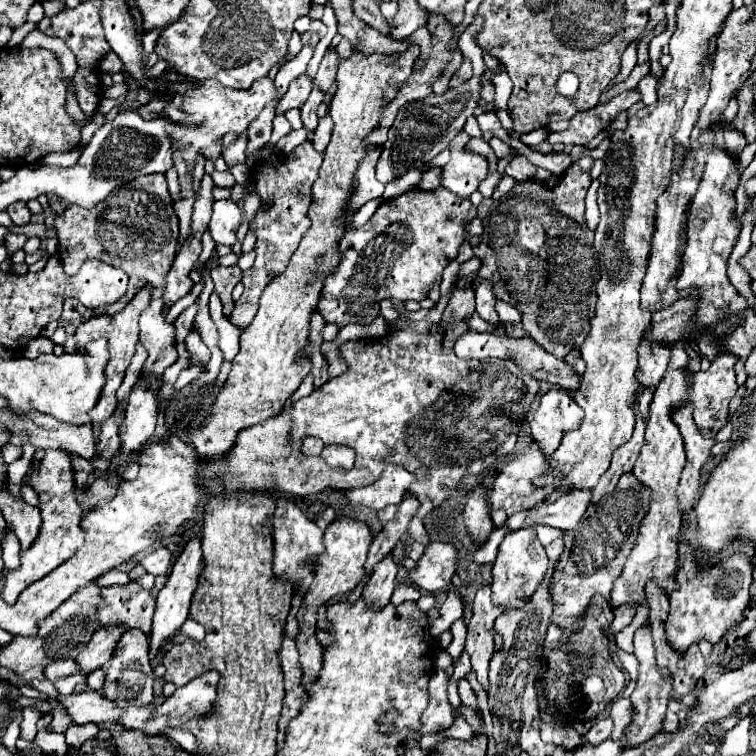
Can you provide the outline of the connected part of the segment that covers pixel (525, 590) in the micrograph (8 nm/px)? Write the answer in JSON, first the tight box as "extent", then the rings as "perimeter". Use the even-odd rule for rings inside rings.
{"extent":[492,529,548,611],"perimeter":[[[518,529],[512,531],[504,537],[504,541],[500,543],[498,549],[498,557],[492,569],[492,597],[494,597],[494,605],[502,605],[506,611],[508,609],[522,609],[524,601],[528,601],[536,587],[540,585],[540,581],[544,579],[548,571],[548,557],[546,551],[542,547],[542,543],[536,537],[534,529]]]}

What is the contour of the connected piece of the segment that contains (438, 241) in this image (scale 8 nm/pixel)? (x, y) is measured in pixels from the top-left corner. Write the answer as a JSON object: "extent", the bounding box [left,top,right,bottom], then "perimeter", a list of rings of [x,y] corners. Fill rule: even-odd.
{"extent":[318,187,476,327],"perimeter":[[[442,187],[434,191],[412,189],[396,199],[384,201],[366,227],[348,229],[346,237],[342,237],[342,261],[338,269],[334,269],[334,273],[330,273],[330,277],[324,281],[322,299],[318,301],[320,315],[338,327],[348,323],[372,323],[380,313],[380,301],[386,297],[396,297],[400,301],[426,299],[432,285],[442,279],[444,267],[456,259],[458,249],[466,239],[464,223],[472,219],[476,219],[476,207]]]}

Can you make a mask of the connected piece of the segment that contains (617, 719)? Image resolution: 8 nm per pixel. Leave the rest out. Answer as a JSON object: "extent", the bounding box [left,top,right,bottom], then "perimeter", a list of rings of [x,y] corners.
{"extent":[610,705,632,741],"perimeter":[[[612,705],[610,717],[614,721],[614,729],[612,729],[612,735],[610,737],[618,741],[618,737],[624,735],[624,727],[630,723],[632,709],[630,709],[630,705]]]}

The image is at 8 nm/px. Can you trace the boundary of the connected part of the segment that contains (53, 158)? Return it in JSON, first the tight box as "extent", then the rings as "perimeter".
{"extent":[42,150,81,167],"perimeter":[[[74,150],[68,153],[52,152],[42,158],[42,165],[57,165],[61,167],[69,167],[74,165],[81,154],[81,151]]]}

